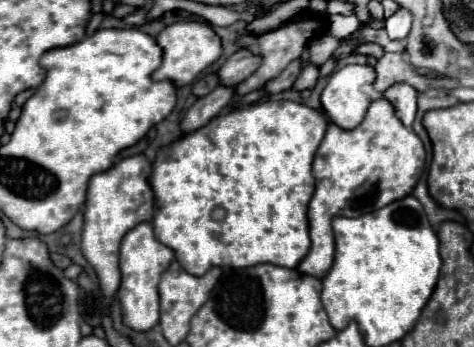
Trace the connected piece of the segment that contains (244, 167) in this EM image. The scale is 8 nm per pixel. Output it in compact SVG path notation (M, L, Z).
M262 100L236 111L220 113L206 127L160 149L150 177L154 189L152 225L156 239L170 247L178 263L192 275L204 275L210 267L240 269L258 263L296 269L310 249L306 213L316 183L312 161L326 135L326 127L326 117L304 103Z

